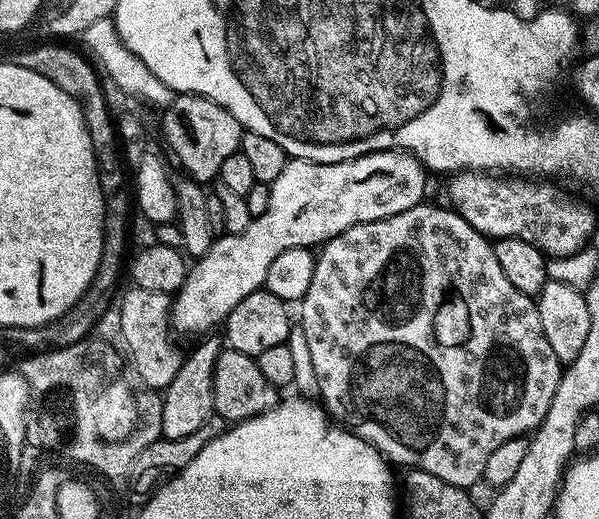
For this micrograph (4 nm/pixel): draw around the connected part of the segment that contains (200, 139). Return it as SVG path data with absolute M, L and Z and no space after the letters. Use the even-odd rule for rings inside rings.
M197 94L189 95L175 95L174 101L161 113L162 136L166 139L171 154L178 159L178 164L182 167L179 169L185 175L199 182L210 179L213 181L220 166L224 166L224 158L241 149L244 129L227 108L218 104L217 99Z

